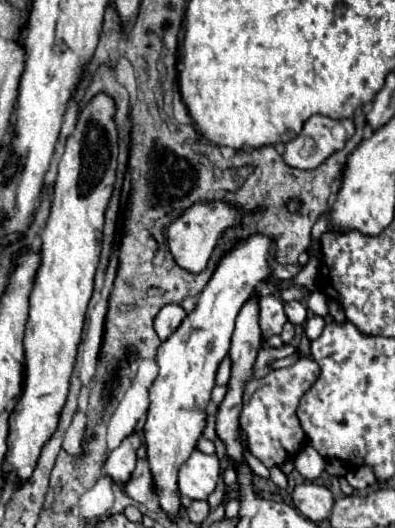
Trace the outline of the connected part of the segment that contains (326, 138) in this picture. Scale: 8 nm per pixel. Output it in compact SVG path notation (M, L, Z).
M313 115L303 125L303 131L285 145L285 163L295 169L315 169L317 165L321 165L329 155L343 149L345 145L345 141L335 141L337 127L343 127L345 137L351 139L353 121L335 121L323 115Z

